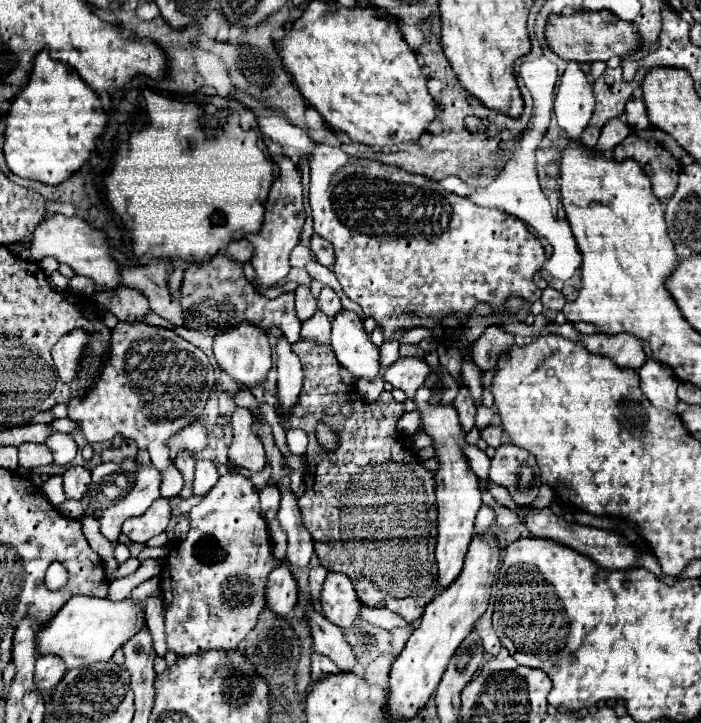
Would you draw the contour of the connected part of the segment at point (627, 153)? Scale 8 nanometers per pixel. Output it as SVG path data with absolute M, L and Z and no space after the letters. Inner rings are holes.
M631 132L621 144L615 146L613 156L615 160L633 158L635 162L639 162L639 166L651 178L653 192L657 198L669 198L675 192L681 164L657 140L647 140L641 134Z

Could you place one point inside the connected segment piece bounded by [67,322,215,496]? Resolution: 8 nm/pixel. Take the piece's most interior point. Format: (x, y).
(141, 356)

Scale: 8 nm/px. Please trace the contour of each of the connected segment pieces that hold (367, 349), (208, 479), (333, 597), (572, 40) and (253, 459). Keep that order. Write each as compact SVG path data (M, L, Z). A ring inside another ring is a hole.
M343 310L335 316L333 320L333 330L331 330L331 348L335 352L335 358L339 360L339 364L343 368L347 368L351 372L353 378L367 378L367 380L375 380L381 376L381 354L379 348L371 342L371 336L365 332L363 328L363 320L349 310Z
M197 460L195 464L195 480L193 480L193 494L205 496L219 480L215 464L211 460Z
M329 572L321 590L321 610L325 618L341 628L353 628L359 614L359 598L345 574Z
M579 10L571 16L555 14L547 18L545 24L545 40L551 52L555 52L563 60L575 60L575 62L595 62L603 60L607 62L611 56L627 56L639 46L641 36L633 28L631 22L619 20L609 10Z
M235 406L231 414L233 444L229 448L229 460L241 468L259 472L263 470L267 456L261 440L251 432L251 424L253 424L253 414L247 408Z

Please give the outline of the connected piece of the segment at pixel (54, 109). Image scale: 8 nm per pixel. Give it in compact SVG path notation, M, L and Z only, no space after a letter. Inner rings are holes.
M39 52L29 84L19 90L5 114L3 152L7 166L17 176L43 184L59 184L83 166L105 124L107 114L93 88L71 66L51 60L47 52Z

